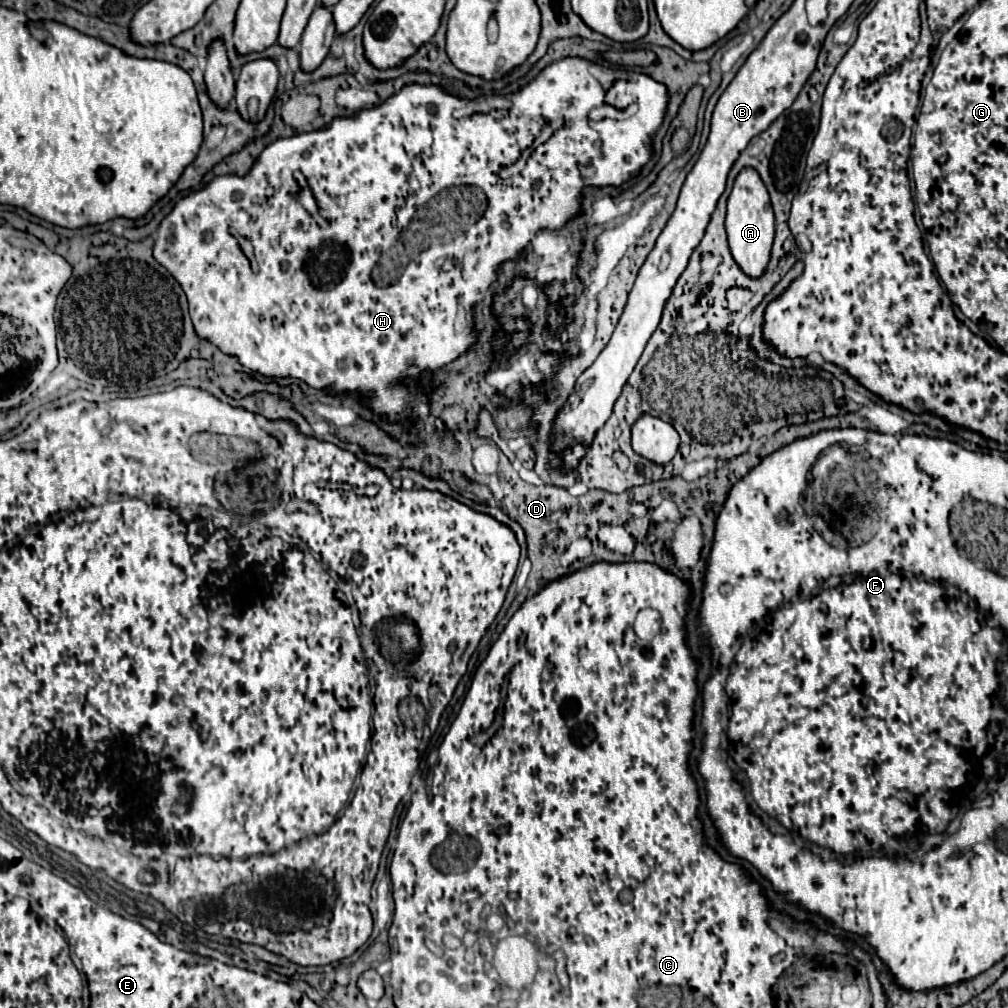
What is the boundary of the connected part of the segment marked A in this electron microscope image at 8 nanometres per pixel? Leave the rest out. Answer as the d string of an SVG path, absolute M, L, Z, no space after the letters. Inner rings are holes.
M744 167L736 179L732 193L728 197L728 213L726 213L726 233L732 257L740 265L740 269L750 277L760 277L766 271L770 249L774 241L774 213L770 207L770 195L760 175L752 167Z

